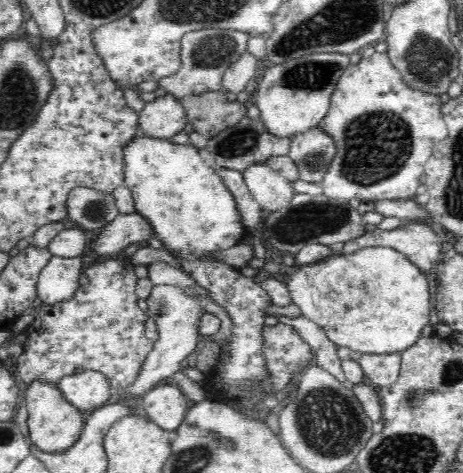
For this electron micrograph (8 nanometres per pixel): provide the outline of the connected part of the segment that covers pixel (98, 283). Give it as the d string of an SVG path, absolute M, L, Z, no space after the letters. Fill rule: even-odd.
M129 258L91 262L84 268L89 284L79 285L68 299L47 304L42 302L38 313L24 332L27 340L23 353L17 357L17 376L25 383L31 379L43 379L57 384L65 375L82 370L97 370L107 377L110 388L125 389L131 386L154 345L153 341L145 337L147 316L137 303L137 277L134 268L135 265Z

